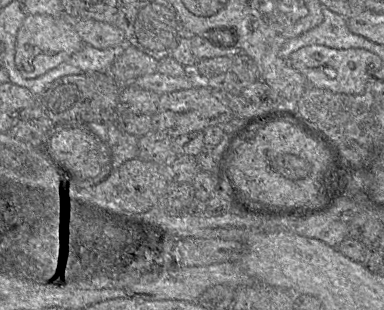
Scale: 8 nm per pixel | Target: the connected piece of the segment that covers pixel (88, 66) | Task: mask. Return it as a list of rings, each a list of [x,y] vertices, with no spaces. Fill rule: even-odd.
[[[85,44],[80,51],[70,57],[68,62],[83,72],[109,73],[112,64],[124,49],[125,44],[107,49],[98,49]]]

